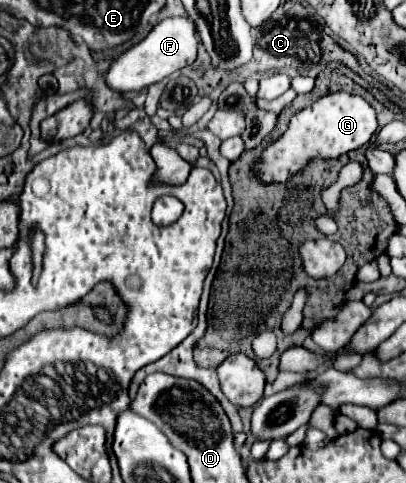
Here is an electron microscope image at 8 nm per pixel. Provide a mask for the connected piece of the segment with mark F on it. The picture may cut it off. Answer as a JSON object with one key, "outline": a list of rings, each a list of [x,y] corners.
{"outline":[[[175,16],[175,18],[165,18],[161,20],[145,40],[123,52],[109,68],[107,72],[107,84],[117,90],[117,92],[131,92],[131,90],[143,90],[149,88],[151,84],[167,78],[169,74],[189,66],[197,58],[197,48],[199,48],[199,36],[197,36],[197,26],[189,16]]]}

